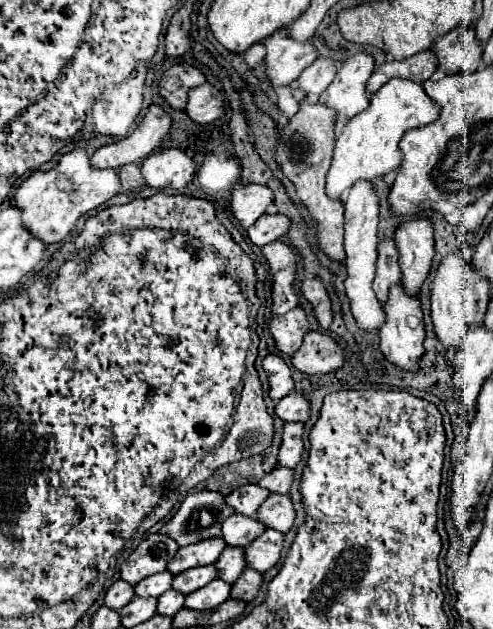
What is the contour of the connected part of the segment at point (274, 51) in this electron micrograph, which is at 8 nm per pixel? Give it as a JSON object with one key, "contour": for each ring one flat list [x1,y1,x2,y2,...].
{"contour":[[276,29,276,33,264,39,266,45,264,61,270,83,274,87,292,83,318,57,312,39,296,41,286,31,288,29]]}

